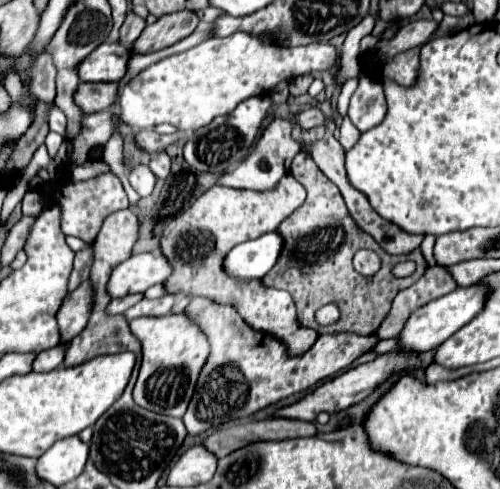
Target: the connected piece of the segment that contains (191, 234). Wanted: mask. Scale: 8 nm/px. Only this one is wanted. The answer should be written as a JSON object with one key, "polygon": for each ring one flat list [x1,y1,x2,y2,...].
{"polygon":[[286,174,286,178,282,178,278,186,268,192,236,190,218,184,212,186,190,206,190,210,174,218,174,222,166,226,160,238,160,250,172,264,172,274,168,282,164,282,164,290,168,294,180,292,186,296,204,296,226,304,234,302,248,326,272,334,274,338,284,342,286,354,304,354,304,350,310,350,314,346,318,332,308,330,298,322,292,296,282,290,266,288,260,284,260,280,240,284,222,270,222,260,232,246,258,238,266,232,274,232,284,218,288,218,298,206,302,206,304,200,306,190,292,174]]}

